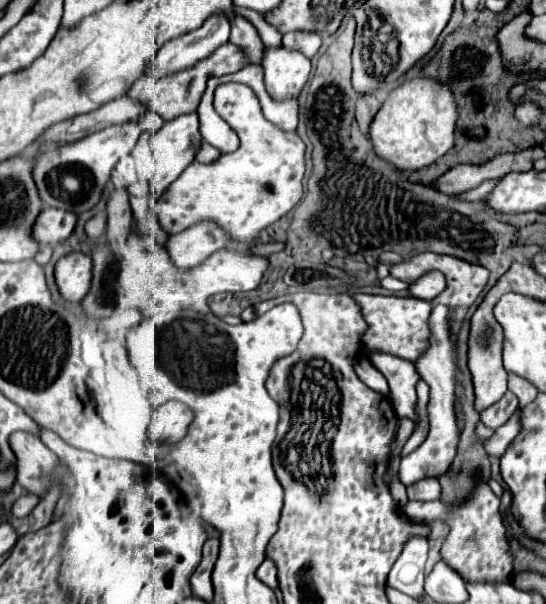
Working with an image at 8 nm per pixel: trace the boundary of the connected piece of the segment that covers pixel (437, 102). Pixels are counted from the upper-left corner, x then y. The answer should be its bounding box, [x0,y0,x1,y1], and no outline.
[370,77,458,171]

